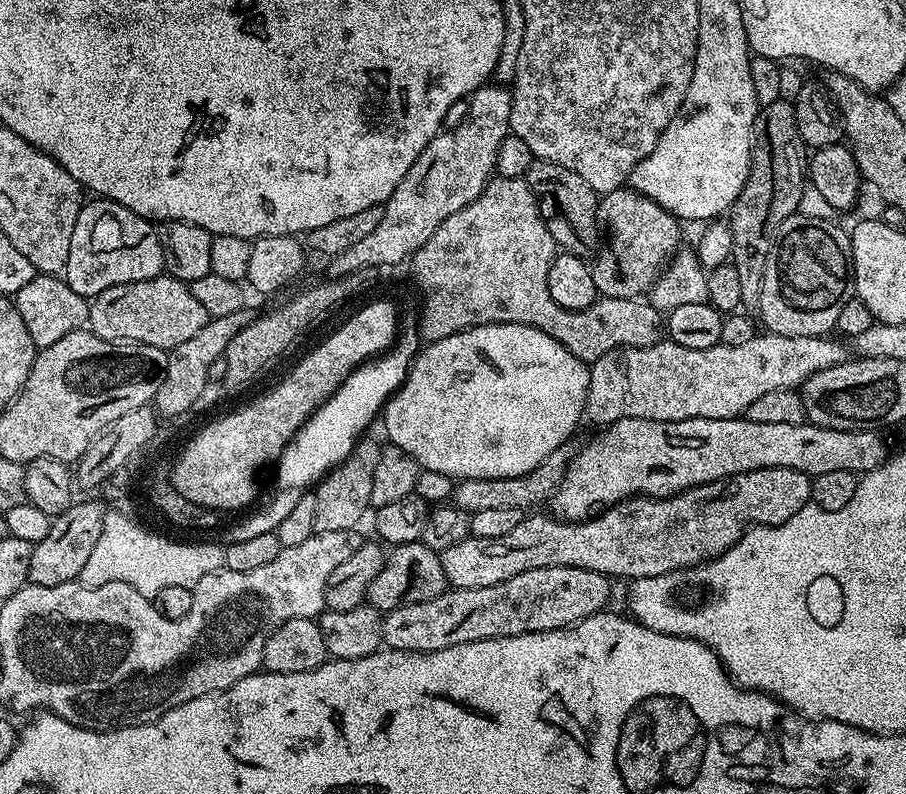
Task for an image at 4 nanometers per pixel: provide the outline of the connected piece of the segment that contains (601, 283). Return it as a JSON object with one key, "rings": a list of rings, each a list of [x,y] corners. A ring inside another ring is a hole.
{"rings":[[[631,186],[616,188],[599,197],[598,220],[606,229],[606,240],[608,236],[608,248],[612,256],[600,256],[596,264],[594,260],[591,265],[597,293],[610,300],[635,300],[651,293],[661,271],[668,267],[668,261],[681,251],[681,221],[662,210],[658,202],[635,192]]]}

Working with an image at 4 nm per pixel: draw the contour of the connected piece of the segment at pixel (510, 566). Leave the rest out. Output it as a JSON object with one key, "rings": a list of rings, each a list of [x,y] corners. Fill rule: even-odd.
{"rings":[[[763,468],[762,470],[750,470],[742,474],[734,474],[727,476],[725,480],[715,480],[709,484],[703,484],[697,488],[687,488],[684,492],[679,492],[673,496],[634,496],[630,500],[623,500],[621,504],[615,504],[612,508],[605,508],[598,516],[591,516],[588,520],[558,520],[551,514],[545,516],[536,516],[540,514],[525,515],[522,522],[518,522],[518,526],[514,526],[514,530],[510,530],[510,534],[506,534],[502,538],[469,538],[458,542],[458,546],[450,546],[444,553],[442,559],[444,561],[444,573],[452,588],[481,588],[482,586],[494,586],[498,582],[506,582],[506,578],[514,578],[514,574],[522,574],[526,570],[538,570],[539,568],[549,568],[550,566],[562,566],[563,568],[577,568],[578,570],[590,570],[597,572],[609,578],[617,578],[616,576],[625,576],[628,582],[637,580],[638,578],[654,578],[655,576],[670,576],[680,574],[683,568],[689,570],[695,569],[701,562],[707,562],[720,556],[726,550],[730,550],[730,546],[734,546],[734,542],[738,542],[744,537],[744,533],[750,528],[755,528],[758,524],[770,526],[778,526],[782,522],[786,522],[786,518],[794,518],[794,514],[798,514],[798,510],[802,510],[802,506],[806,506],[812,499],[812,477],[807,476],[804,472],[798,470],[790,470],[789,468]]]}

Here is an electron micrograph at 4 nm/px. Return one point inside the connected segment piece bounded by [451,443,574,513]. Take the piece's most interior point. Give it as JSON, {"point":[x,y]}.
{"point":[526,492]}

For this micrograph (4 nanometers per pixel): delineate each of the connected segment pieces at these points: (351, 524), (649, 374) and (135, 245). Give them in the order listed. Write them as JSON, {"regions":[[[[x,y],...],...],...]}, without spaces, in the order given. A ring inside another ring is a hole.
{"regions":[[[[358,439],[352,452],[315,485],[314,532],[350,530],[359,525],[364,511],[370,508],[370,490],[374,490],[374,470],[378,467],[381,451],[382,445],[378,442]]],[[[755,334],[750,338],[750,342],[743,343],[742,346],[726,346],[722,343],[714,345],[706,350],[686,350],[686,346],[678,346],[673,340],[661,338],[656,344],[651,344],[645,348],[616,348],[612,352],[602,354],[602,358],[591,361],[588,373],[590,374],[590,386],[588,387],[588,397],[584,411],[587,419],[593,420],[596,426],[607,426],[618,422],[622,418],[646,418],[647,420],[661,420],[662,422],[674,422],[675,420],[685,420],[686,418],[730,418],[735,420],[743,417],[747,413],[750,402],[762,398],[762,394],[769,393],[770,390],[782,390],[783,388],[799,389],[804,381],[810,379],[818,370],[826,370],[830,366],[845,364],[850,358],[847,347],[840,344],[831,344],[828,336],[773,336],[771,334]]],[[[92,198],[92,201],[81,203],[78,222],[74,222],[74,234],[70,237],[70,258],[66,258],[66,266],[62,273],[63,280],[74,290],[74,294],[82,294],[91,298],[102,294],[102,290],[110,290],[110,286],[122,286],[130,282],[152,280],[164,272],[162,258],[162,242],[157,225],[144,220],[138,214],[126,210],[113,200]]]]}

